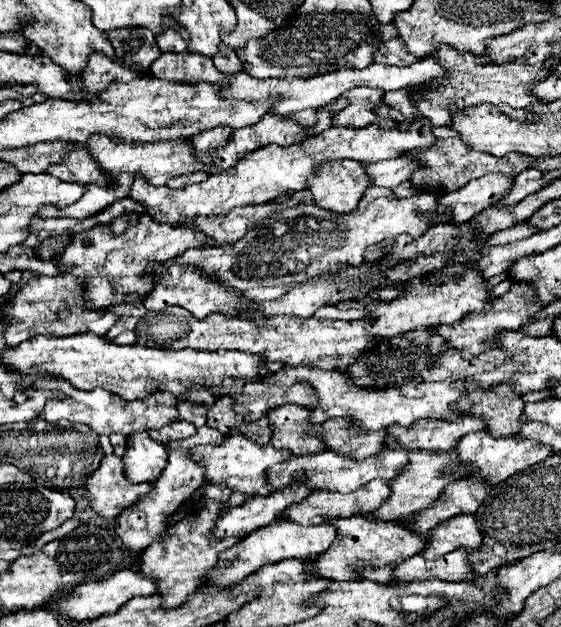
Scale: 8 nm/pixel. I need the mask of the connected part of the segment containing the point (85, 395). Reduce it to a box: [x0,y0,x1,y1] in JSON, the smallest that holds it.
[32,380,180,436]

